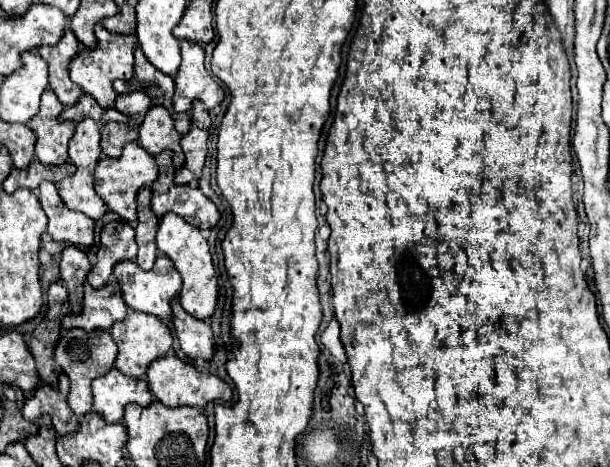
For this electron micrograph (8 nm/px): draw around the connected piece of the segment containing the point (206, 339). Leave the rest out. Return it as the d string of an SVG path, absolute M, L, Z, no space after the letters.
M177 300L171 302L171 308L173 308L175 336L181 344L181 350L193 360L197 360L197 358L209 360L215 352L215 340L213 340L209 322L189 316Z

